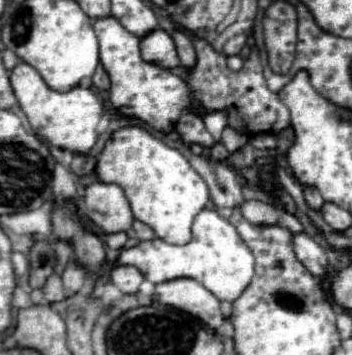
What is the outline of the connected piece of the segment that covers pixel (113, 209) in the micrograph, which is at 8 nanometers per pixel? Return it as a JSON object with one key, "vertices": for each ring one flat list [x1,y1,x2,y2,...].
{"vertices":[[94,181,86,187,84,203,88,219,102,227,106,235,128,231,134,221,128,199,124,197,124,191,118,185]]}

